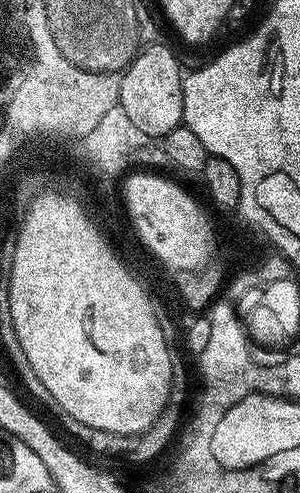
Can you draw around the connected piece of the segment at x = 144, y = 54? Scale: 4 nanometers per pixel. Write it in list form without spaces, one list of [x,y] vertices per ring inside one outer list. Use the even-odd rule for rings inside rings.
[[[150,44],[125,68],[119,106],[145,139],[164,139],[183,121],[183,68],[178,54],[165,45]]]

